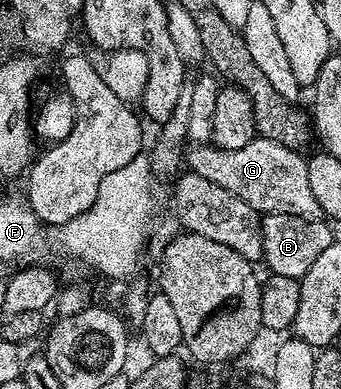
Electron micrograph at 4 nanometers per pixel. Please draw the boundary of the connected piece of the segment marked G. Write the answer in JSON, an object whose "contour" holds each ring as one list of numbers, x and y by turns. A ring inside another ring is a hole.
{"contour":[[256,136,238,150,221,150,210,143,196,144,186,149,185,164,190,171,201,174,201,178,217,182,217,186,247,202,260,215,292,214,310,220,324,217,310,189,306,157,279,142]]}

